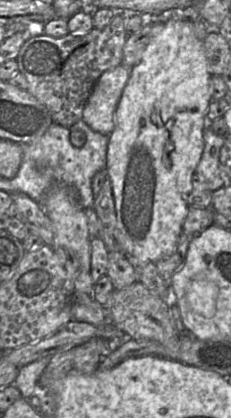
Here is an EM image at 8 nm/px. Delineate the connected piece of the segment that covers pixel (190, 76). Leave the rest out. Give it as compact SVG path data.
M170 18L166 21L158 22L152 27L152 39L144 49L140 61L131 68L130 77L115 110L114 129L108 136L106 169L112 184L119 229L119 242L122 253L124 253L128 261L135 267L143 266L149 262L156 263L158 260L172 255L176 250L179 237L182 234L183 223L190 206L188 198L193 187L193 175L204 150L205 121L207 119L208 107L213 100L212 74L209 71L204 40L201 40L195 34L192 22L183 18Z

